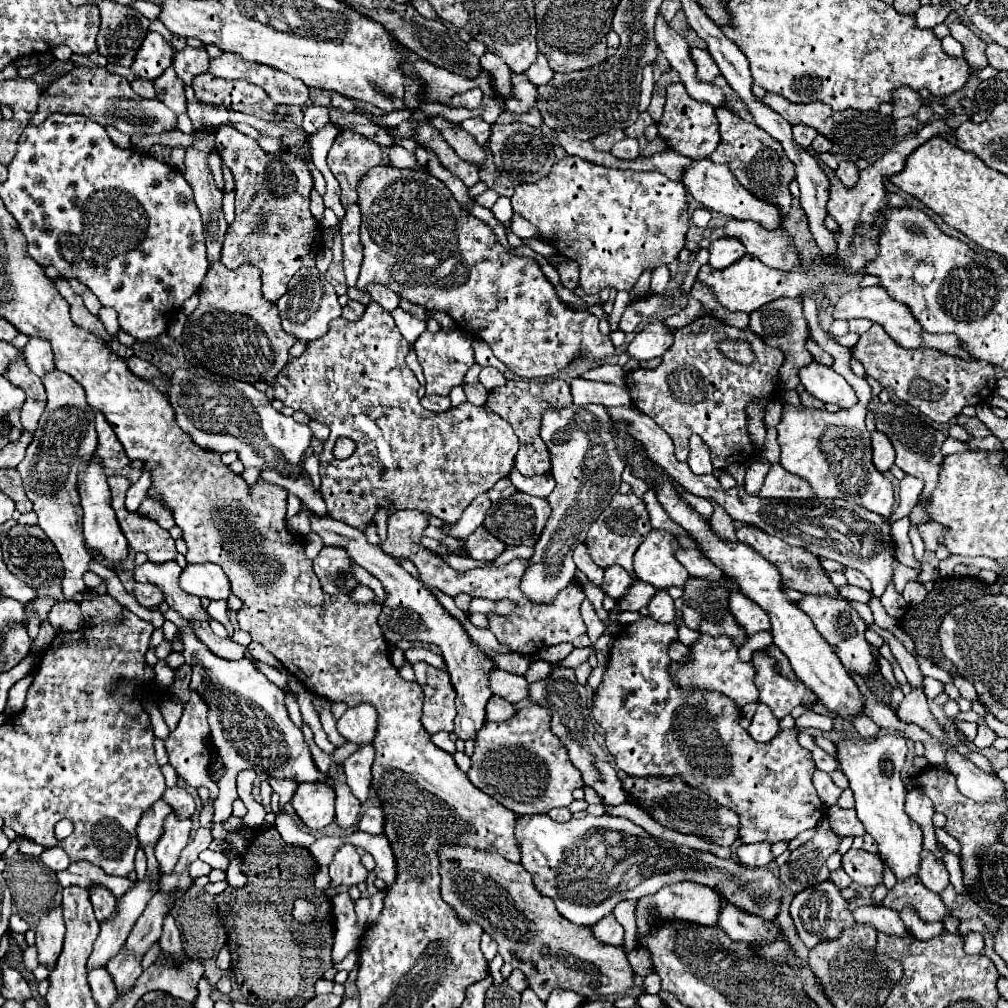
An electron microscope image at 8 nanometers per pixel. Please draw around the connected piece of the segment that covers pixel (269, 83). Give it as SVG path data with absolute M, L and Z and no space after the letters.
M223 53L221 57L217 57L213 61L215 61L213 75L217 75L217 77L221 77L221 63L237 63L235 67L243 67L243 75L247 75L247 79L251 79L251 75L253 75L255 85L261 85L267 91L267 95L275 95L275 103L303 105L309 99L309 87L305 87L305 83L301 83L301 81L293 79L291 75L281 73L273 67L265 67L259 63L245 63L243 59L237 59L237 55L229 55L229 53Z

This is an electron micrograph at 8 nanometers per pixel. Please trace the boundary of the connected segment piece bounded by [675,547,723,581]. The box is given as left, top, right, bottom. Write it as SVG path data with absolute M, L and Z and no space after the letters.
M681 547L677 553L677 561L681 561L681 565L689 571L691 577L705 577L705 579L723 579L723 573L719 567L715 567L709 559L705 559L705 555L697 549L685 549Z

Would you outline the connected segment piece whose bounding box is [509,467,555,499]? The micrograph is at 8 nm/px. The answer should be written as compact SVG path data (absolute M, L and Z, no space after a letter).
M515 467L511 469L511 475L513 479L513 485L523 491L523 493L529 493L533 497L543 497L547 499L549 493L553 491L555 487L555 479L551 475L537 475L537 477L523 477Z

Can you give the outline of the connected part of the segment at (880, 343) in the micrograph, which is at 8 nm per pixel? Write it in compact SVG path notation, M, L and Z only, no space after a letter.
M873 325L867 333L863 333L851 353L865 367L867 375L877 379L885 389L893 389L899 399L917 407L937 423L953 421L967 405L985 403L997 385L994 366L986 361L963 361L935 349L903 349L889 339L881 325Z

